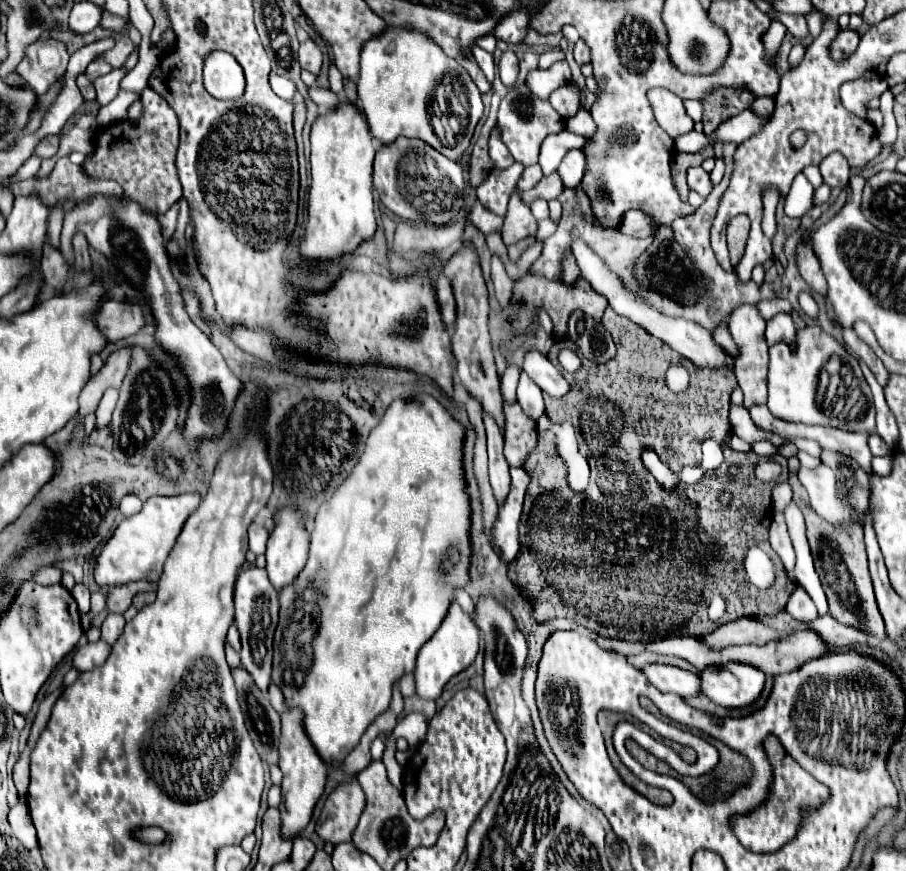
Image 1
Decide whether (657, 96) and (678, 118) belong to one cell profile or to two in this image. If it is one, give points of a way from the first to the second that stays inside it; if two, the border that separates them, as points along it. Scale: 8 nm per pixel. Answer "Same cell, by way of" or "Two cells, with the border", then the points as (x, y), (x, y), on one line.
Same cell, by way of (667, 107)

